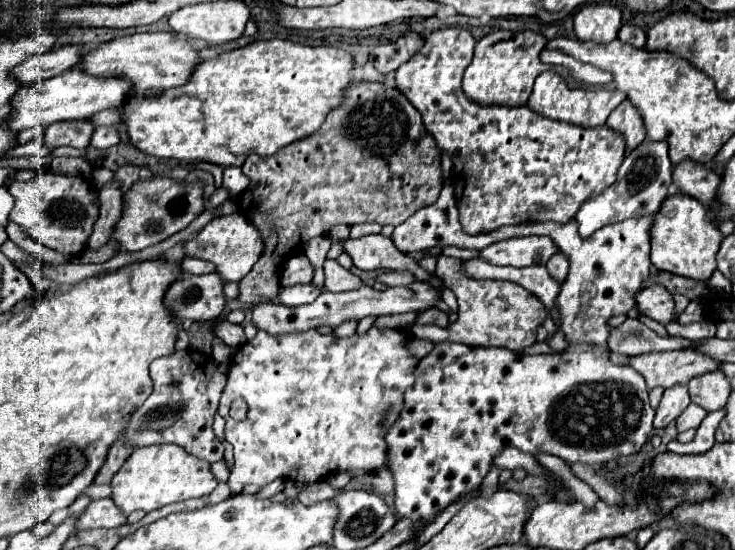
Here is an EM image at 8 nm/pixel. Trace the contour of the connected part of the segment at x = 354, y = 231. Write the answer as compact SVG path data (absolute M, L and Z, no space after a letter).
M375 222L357 224L351 228L351 238L359 238L359 236L368 234L379 234L381 232L381 229L382 226Z

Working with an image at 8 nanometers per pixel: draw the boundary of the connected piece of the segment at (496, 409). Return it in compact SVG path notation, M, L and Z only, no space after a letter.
M445 184L441 196L435 204L417 210L409 220L395 226L393 242L403 254L419 252L433 246L459 246L483 250L491 242L527 236L527 234L547 234L555 240L561 252L569 258L569 274L557 296L557 306L561 312L561 330L571 342L565 354L539 354L539 356L517 356L507 348L483 348L467 346L457 342L435 344L433 352L425 356L415 370L415 384L405 392L405 408L401 418L391 426L387 438L389 462L387 468L395 478L395 508L399 518L411 518L413 522L431 522L433 516L447 508L449 502L459 498L463 492L477 488L491 468L491 460L505 446L519 448L521 452L545 452L573 462L583 462L589 466L601 466L609 460L637 454L653 432L653 408L649 406L647 386L641 374L633 368L621 368L609 362L607 336L611 328L607 320L615 314L625 314L635 306L633 294L641 288L643 280L649 276L649 250L651 238L649 230L653 226L655 214L645 218L633 218L617 222L597 230L589 238L581 238L577 222L555 224L519 224L505 226L497 232L485 236L471 236L461 230L455 192L451 184Z

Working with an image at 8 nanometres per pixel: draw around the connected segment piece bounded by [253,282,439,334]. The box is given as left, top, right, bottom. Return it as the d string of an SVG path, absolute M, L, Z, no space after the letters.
M413 282L409 286L399 286L399 288L387 288L385 292L377 292L371 286L363 284L357 290L351 292L323 292L315 302L305 304L305 306L281 306L281 304L259 304L253 310L253 322L257 324L259 330L267 330L269 334L287 334L287 332L303 332L309 328L319 328L319 326L339 326L343 320L361 320L369 314L373 316L383 316L383 314L401 314L401 312L421 312L431 308L439 300L439 292L425 284L425 282Z

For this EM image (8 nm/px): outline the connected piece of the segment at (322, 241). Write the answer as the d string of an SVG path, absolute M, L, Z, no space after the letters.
M319 236L311 239L306 245L304 254L308 257L314 269L313 284L318 288L324 287L323 263L332 245L331 238Z

